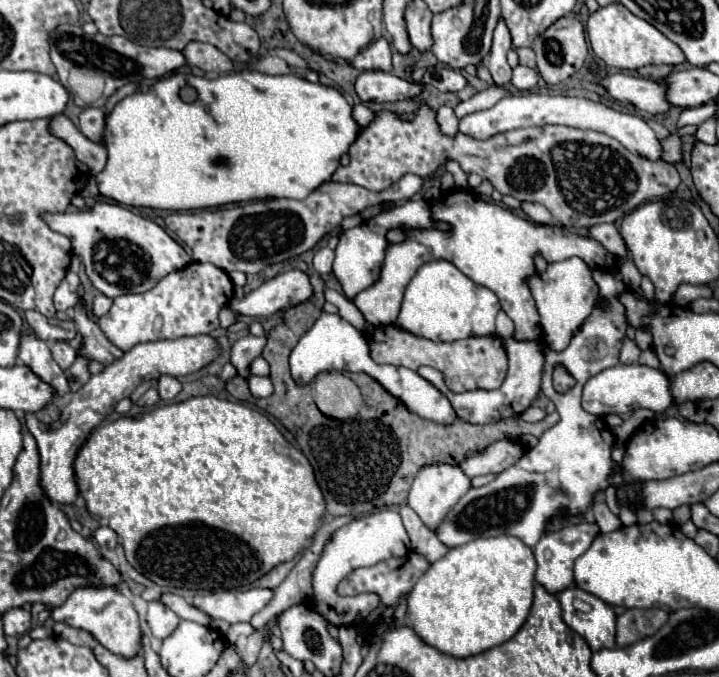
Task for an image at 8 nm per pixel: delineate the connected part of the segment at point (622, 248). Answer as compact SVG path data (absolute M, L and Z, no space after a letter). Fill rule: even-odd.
M602 223L602 225L594 225L588 229L588 237L596 239L598 243L604 245L606 251L610 251L612 255L624 257L626 255L626 245L624 239L620 237L618 229L612 223Z

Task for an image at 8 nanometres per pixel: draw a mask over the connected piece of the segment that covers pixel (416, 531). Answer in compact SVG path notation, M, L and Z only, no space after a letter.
M406 503L398 509L404 527L408 531L408 537L412 541L412 549L416 549L418 553L422 553L428 561L438 561L442 559L450 547L444 547L444 543L440 543L440 539L436 539L436 533L430 531L428 527L424 527L424 523L420 521L420 517L416 515L416 511L412 511L412 507L408 507Z

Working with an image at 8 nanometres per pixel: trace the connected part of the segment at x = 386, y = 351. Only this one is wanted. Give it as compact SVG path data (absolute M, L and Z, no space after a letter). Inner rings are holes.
M380 325L372 329L368 337L370 357L376 363L402 365L408 369L418 369L418 365L430 365L444 373L446 385L454 393L464 393L472 389L498 389L506 377L508 359L500 337L470 337L452 343L436 343L424 337L414 337L412 333L396 327L396 325Z

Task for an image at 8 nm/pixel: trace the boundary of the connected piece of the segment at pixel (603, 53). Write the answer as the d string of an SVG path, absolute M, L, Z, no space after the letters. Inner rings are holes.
M612 3L608 7L600 7L596 13L590 15L588 25L588 39L592 45L592 51L598 59L602 59L606 65L616 69L640 69L646 65L682 65L686 61L686 55L682 49L672 43L668 37L664 37L656 27L646 23L644 19L638 19L632 15L624 5Z

